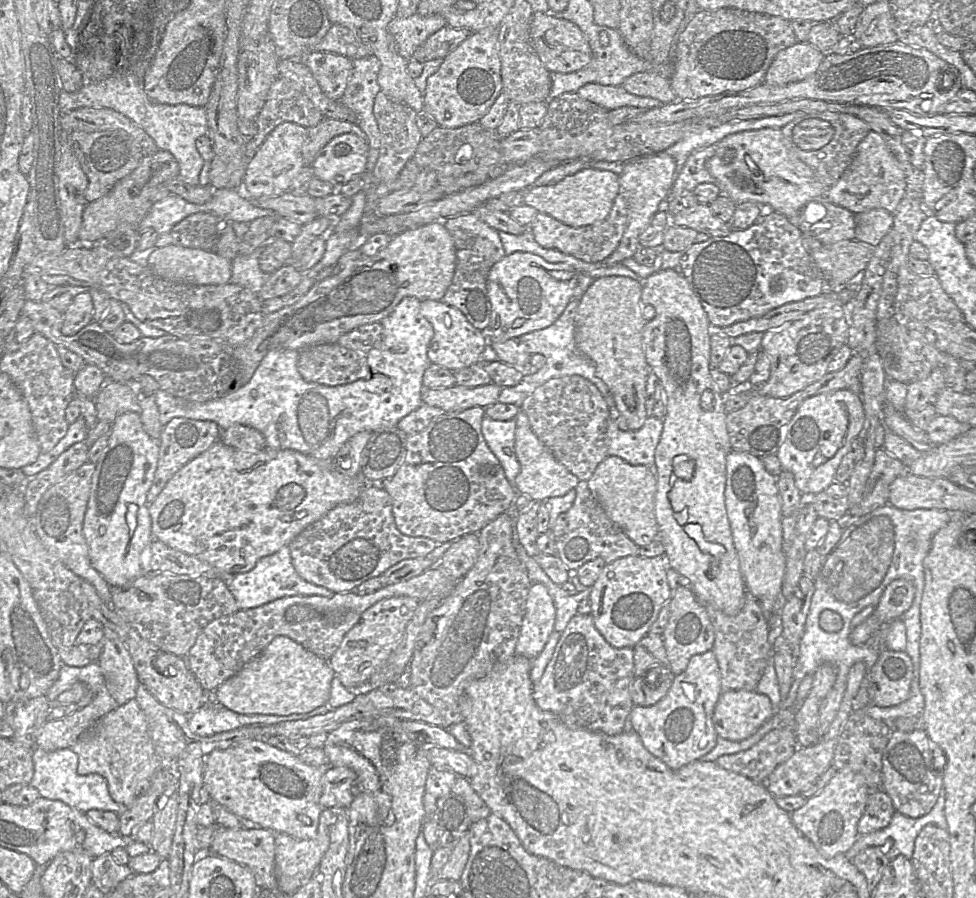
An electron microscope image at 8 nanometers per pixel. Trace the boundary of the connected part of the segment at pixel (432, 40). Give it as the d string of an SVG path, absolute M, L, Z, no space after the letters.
M444 26L415 49L411 60L416 60L423 64L434 59L444 59L471 33L472 31L467 28Z

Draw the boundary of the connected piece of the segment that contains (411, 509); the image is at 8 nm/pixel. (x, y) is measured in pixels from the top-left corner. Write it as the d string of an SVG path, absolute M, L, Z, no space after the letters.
M479 406L445 413L424 430L407 435L406 454L401 465L391 477L379 483L391 497L394 521L400 532L413 537L427 537L437 544L455 541L465 534L478 533L514 503L518 494L515 486L507 480L500 461L490 450L481 431L485 415L485 408Z

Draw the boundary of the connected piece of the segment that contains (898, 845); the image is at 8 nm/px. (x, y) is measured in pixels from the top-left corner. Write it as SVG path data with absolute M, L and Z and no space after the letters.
M942 786L935 805L924 816L911 818L895 811L886 827L858 836L853 845L844 853L845 856L851 861L857 853L867 847L880 847L889 861L898 855L911 860L915 840L925 826L934 825L941 829L948 829L944 812L945 799L946 792Z

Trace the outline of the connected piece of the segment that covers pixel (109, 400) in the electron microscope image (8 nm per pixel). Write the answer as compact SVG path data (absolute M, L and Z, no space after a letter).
M109 380L104 383L95 397L98 420L110 424L121 414L135 412L141 415L141 407L129 386Z

